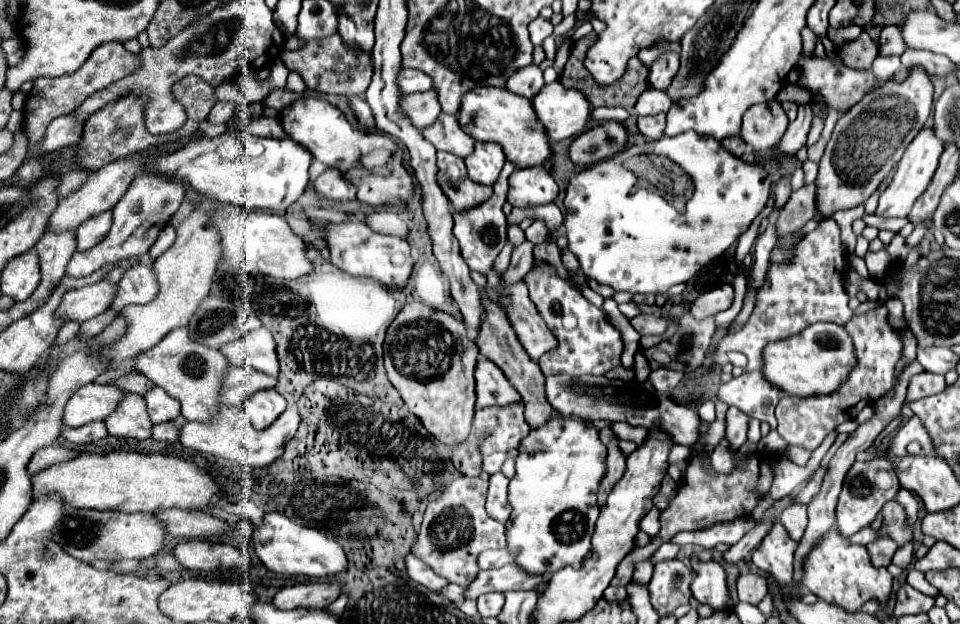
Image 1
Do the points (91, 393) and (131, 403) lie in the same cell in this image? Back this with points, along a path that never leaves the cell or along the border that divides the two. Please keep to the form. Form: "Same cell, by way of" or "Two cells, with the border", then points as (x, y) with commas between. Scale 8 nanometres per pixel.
Two cells, with the border (104, 421), (109, 415), (112, 415), (114, 413), (116, 406), (119, 406), (120, 400), (122, 400), (125, 393)

